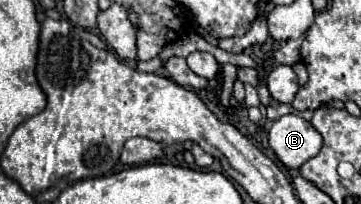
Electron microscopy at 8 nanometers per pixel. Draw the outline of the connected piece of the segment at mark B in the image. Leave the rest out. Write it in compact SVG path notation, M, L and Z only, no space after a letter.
M286 114L278 118L272 124L268 138L276 158L292 170L298 170L322 148L322 136L312 128L310 122L296 114Z

